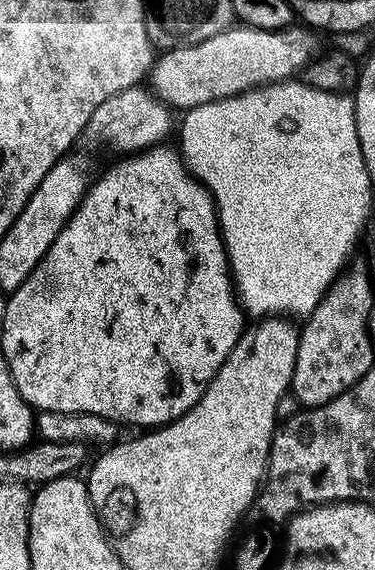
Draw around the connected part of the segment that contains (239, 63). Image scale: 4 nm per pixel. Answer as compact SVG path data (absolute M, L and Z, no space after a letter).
M234 25L186 47L171 47L153 60L147 76L148 86L158 99L170 108L188 109L207 105L216 99L242 95L267 83L283 83L304 72L305 66L317 58L318 32L304 25L290 25L281 31L264 31Z

